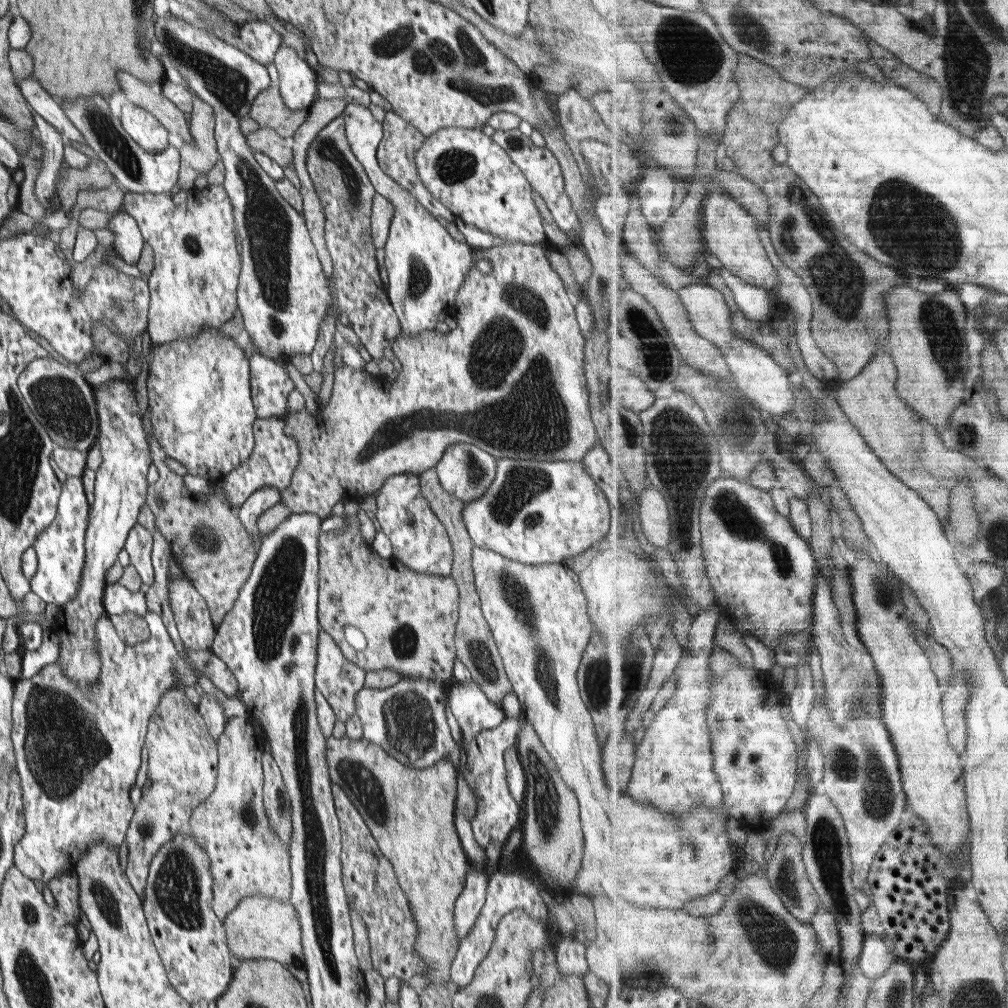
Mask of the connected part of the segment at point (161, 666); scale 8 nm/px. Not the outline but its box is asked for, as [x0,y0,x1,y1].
[12,611,238,888]

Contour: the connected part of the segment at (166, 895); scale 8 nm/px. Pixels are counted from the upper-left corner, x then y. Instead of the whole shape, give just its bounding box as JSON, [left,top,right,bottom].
[143,825,234,1005]

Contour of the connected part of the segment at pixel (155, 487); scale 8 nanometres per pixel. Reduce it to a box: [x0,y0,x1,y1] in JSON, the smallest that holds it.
[146,440,261,628]

